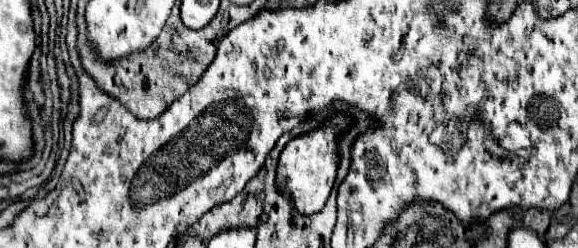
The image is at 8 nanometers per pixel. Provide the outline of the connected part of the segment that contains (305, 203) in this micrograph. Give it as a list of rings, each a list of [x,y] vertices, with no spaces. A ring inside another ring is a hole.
[[[330,114],[318,128],[292,138],[286,144],[286,148],[282,150],[280,162],[278,162],[278,172],[276,172],[276,182],[278,182],[280,190],[284,190],[292,196],[292,202],[298,208],[298,212],[310,216],[324,208],[324,204],[330,196],[334,178],[336,178],[338,162],[340,162],[338,136],[342,132],[346,132],[350,126],[352,126],[350,116]]]

